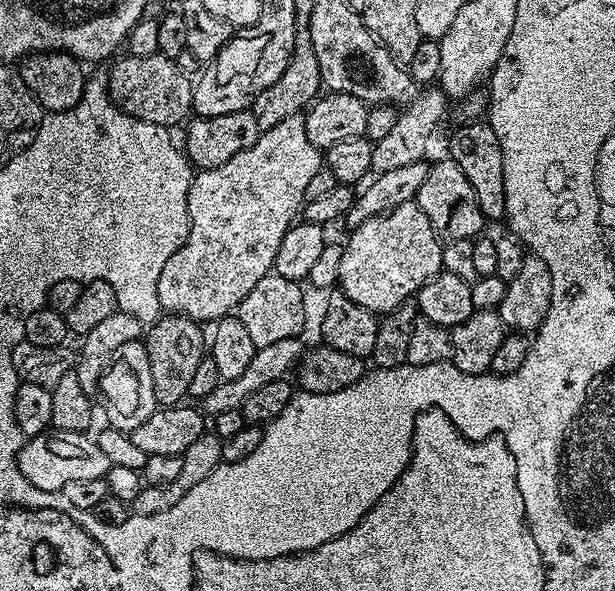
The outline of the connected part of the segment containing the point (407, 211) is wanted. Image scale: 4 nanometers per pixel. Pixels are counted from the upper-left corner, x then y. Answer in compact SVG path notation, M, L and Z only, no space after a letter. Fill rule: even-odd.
M413 201L395 207L390 213L367 219L350 233L353 234L350 235L349 242L344 242L343 245L343 259L339 263L337 285L340 292L347 295L347 299L359 303L359 307L367 311L378 315L390 313L395 307L410 300L432 277L442 272L442 242L431 227L427 215L423 215L423 211Z

